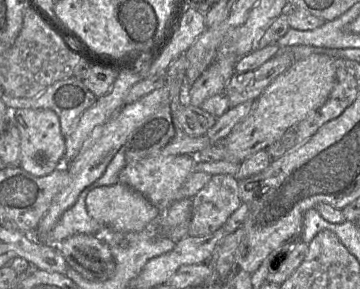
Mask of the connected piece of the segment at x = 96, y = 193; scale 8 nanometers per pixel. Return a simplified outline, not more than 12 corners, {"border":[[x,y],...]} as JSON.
{"border":[[122,183],[92,189],[90,217],[140,232],[160,214]]}

